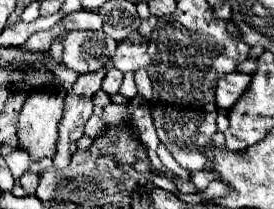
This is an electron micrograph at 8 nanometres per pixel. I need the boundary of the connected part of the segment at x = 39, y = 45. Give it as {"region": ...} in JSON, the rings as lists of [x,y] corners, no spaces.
{"region":[[[61,22],[55,24],[51,30],[47,32],[37,32],[33,34],[25,44],[23,44],[23,52],[49,52],[51,44],[53,44],[53,38],[55,36],[65,36],[67,32],[61,32]]]}

